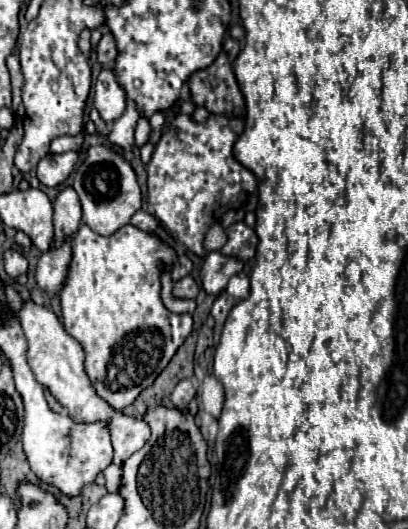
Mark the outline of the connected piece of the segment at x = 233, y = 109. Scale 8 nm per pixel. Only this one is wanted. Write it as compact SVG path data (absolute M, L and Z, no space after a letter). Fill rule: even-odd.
M232 37L224 39L222 51L218 55L218 59L214 59L214 63L210 67L206 67L204 71L196 71L190 77L190 93L192 93L192 103L196 107L206 107L210 113L214 115L228 115L228 117L244 117L246 113L246 101L244 95L236 83L234 71L232 71L232 63L236 59L236 55L240 53L240 43Z

